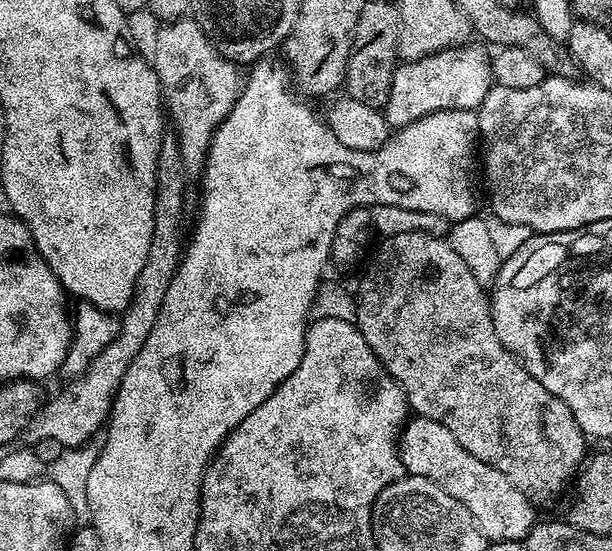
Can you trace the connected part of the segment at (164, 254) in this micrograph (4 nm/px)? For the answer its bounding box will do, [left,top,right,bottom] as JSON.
[24,138,184,448]

